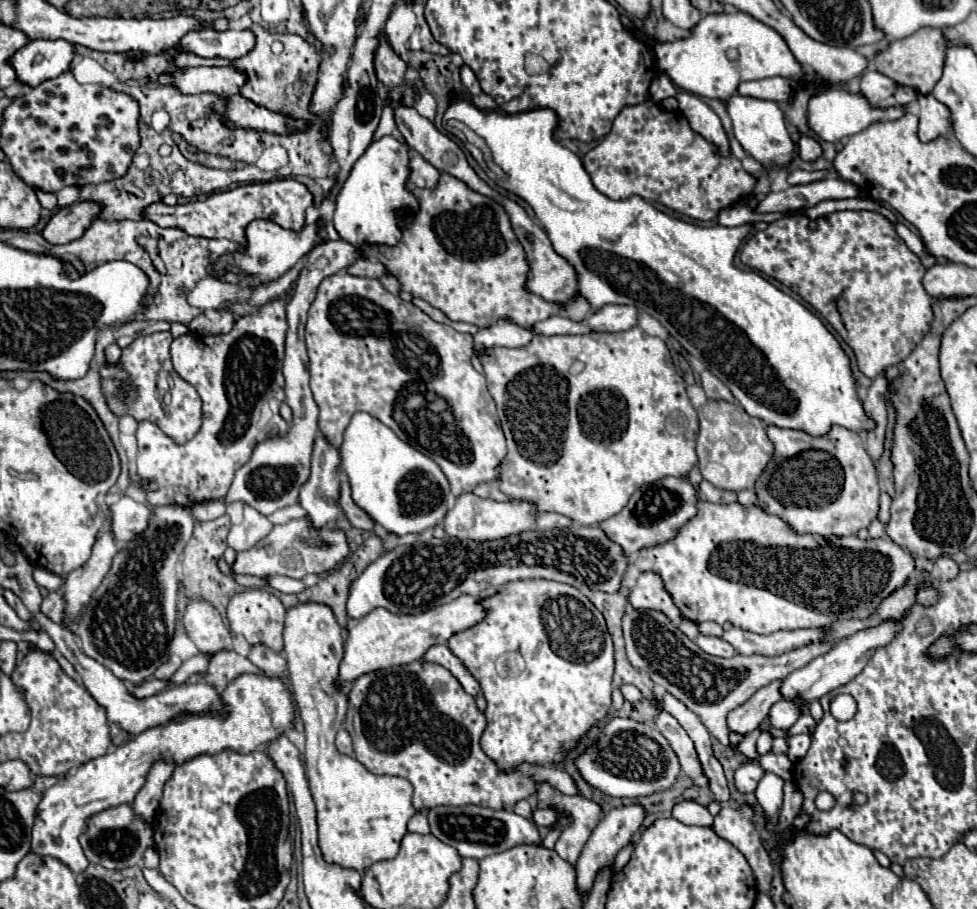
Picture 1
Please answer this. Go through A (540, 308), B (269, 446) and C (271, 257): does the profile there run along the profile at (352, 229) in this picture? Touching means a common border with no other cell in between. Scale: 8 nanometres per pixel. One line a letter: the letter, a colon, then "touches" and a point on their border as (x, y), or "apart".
A: touches (401, 225)
B: touches (349, 243)
C: touches (336, 231)

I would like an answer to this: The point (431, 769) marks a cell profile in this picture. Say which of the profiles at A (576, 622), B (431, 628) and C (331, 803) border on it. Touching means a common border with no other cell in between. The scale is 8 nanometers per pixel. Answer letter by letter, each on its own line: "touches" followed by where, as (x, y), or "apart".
A: touches (494, 761)
B: touches (386, 667)
C: touches (390, 774)

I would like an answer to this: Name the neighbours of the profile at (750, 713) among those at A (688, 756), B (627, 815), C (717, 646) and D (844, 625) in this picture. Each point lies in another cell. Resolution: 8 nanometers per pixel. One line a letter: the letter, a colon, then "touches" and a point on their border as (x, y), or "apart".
A: apart
B: apart
C: apart
D: touches (744, 702)

